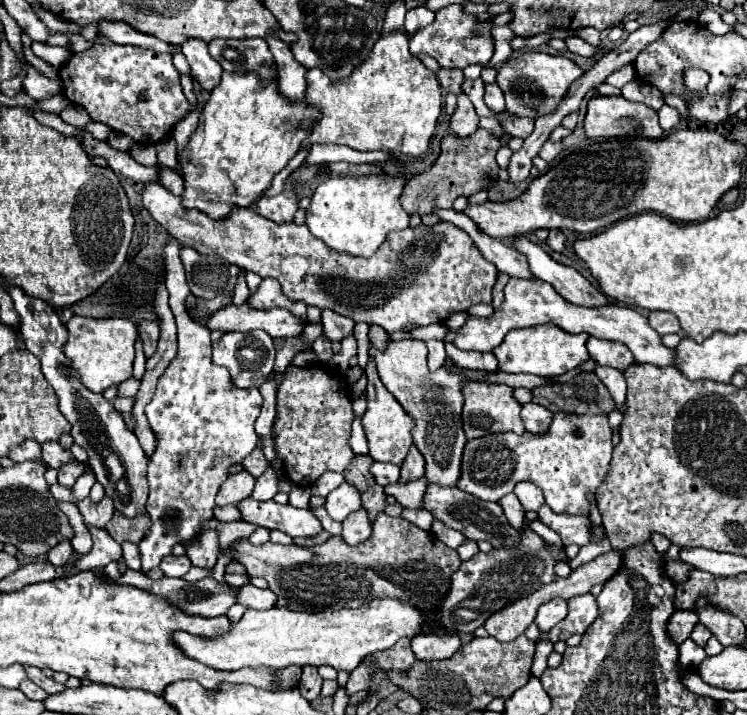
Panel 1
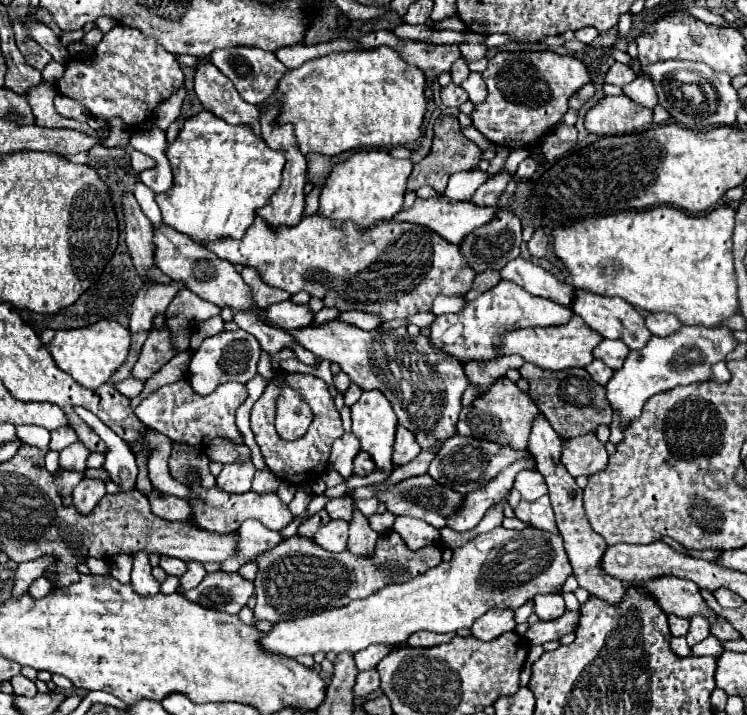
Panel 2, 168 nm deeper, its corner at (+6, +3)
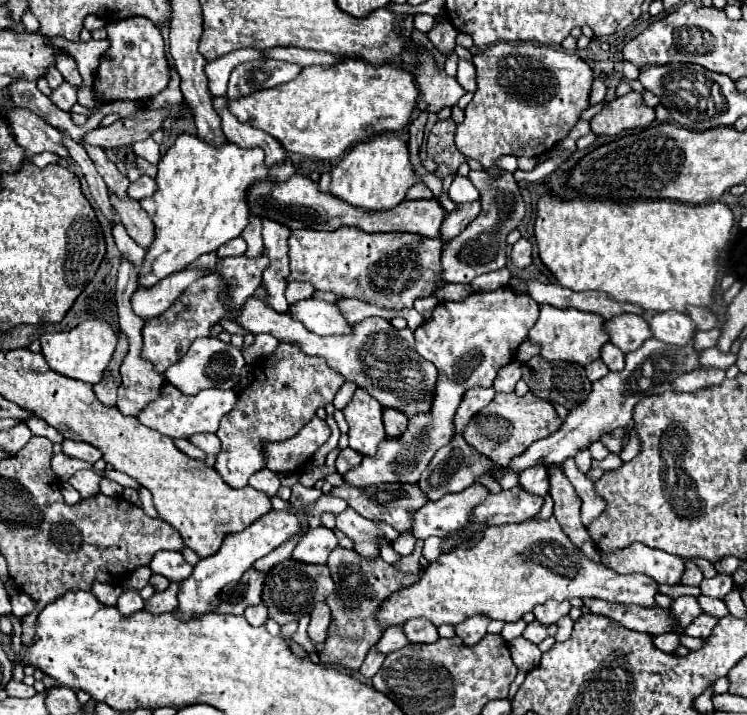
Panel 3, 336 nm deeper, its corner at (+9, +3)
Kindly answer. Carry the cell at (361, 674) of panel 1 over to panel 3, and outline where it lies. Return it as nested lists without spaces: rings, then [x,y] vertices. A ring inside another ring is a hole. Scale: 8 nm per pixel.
[[[389,629],[389,631],[385,631],[385,633],[381,635],[381,639],[379,639],[373,647],[375,647],[379,653],[389,655],[389,653],[405,647],[407,643],[409,643],[409,641],[407,641],[407,637],[405,637],[405,633],[403,633],[401,629]]]

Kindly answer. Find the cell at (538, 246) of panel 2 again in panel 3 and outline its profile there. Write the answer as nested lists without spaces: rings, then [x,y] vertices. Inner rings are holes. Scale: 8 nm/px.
[[[519,239],[519,241],[513,245],[511,261],[513,261],[517,267],[527,267],[527,265],[531,265],[531,251],[533,251],[531,241]]]

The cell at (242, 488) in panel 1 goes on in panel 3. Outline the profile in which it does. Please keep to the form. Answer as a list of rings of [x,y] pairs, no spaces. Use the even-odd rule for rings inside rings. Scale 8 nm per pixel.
[[[279,343],[277,351],[267,357],[271,361],[259,361],[255,365],[253,383],[239,393],[237,405],[221,419],[217,437],[221,439],[221,453],[217,455],[215,469],[221,479],[233,489],[247,485],[247,479],[265,467],[261,455],[263,441],[285,441],[299,433],[309,423],[317,407],[333,401],[345,379],[333,373],[321,357],[309,357],[297,349],[297,345]]]

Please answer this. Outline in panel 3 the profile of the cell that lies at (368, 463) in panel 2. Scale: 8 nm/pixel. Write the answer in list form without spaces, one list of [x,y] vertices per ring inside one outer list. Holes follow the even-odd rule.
[[[343,449],[341,453],[339,453],[339,459],[337,459],[337,471],[343,475],[343,473],[347,473],[349,469],[353,469],[355,465],[359,465],[361,463],[361,453],[357,453],[357,451],[353,451],[353,449]]]

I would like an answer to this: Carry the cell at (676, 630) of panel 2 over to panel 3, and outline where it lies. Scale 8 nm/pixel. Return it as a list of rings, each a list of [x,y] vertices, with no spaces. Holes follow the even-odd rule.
[[[677,597],[675,601],[673,601],[673,605],[669,607],[669,613],[671,613],[671,617],[675,619],[675,631],[677,633],[683,633],[683,629],[695,619],[695,617],[699,617],[703,611],[701,611],[701,607],[699,607],[699,603],[697,603],[697,599],[695,597]]]

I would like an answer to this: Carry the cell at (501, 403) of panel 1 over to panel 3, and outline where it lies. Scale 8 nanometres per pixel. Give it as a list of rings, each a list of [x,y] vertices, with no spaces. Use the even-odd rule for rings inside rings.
[[[497,393],[495,399],[469,421],[469,425],[463,431],[463,437],[479,453],[485,453],[497,465],[505,467],[513,457],[517,457],[517,453],[523,453],[533,441],[553,435],[559,427],[561,427],[561,419],[553,409],[553,405],[541,401],[533,393],[527,393],[523,397],[515,393]]]

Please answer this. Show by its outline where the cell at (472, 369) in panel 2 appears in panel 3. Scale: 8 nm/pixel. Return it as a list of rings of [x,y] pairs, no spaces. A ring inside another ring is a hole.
[[[473,387],[469,389],[463,399],[461,399],[461,405],[455,413],[455,427],[457,427],[457,433],[461,433],[465,429],[465,425],[469,423],[469,419],[481,411],[483,407],[487,407],[491,403],[495,395],[495,389],[493,387]]]

